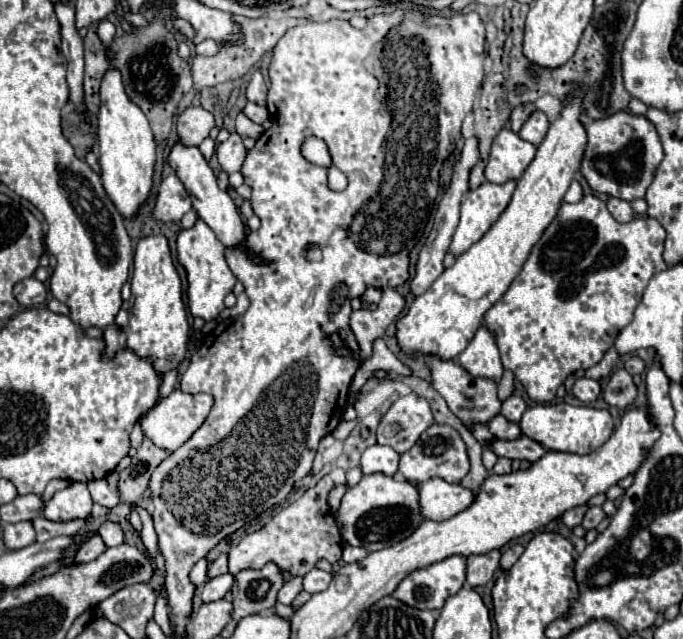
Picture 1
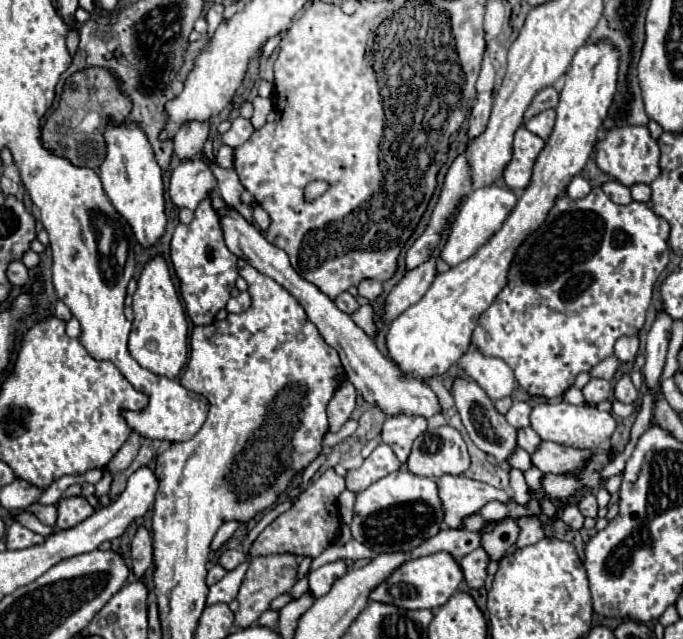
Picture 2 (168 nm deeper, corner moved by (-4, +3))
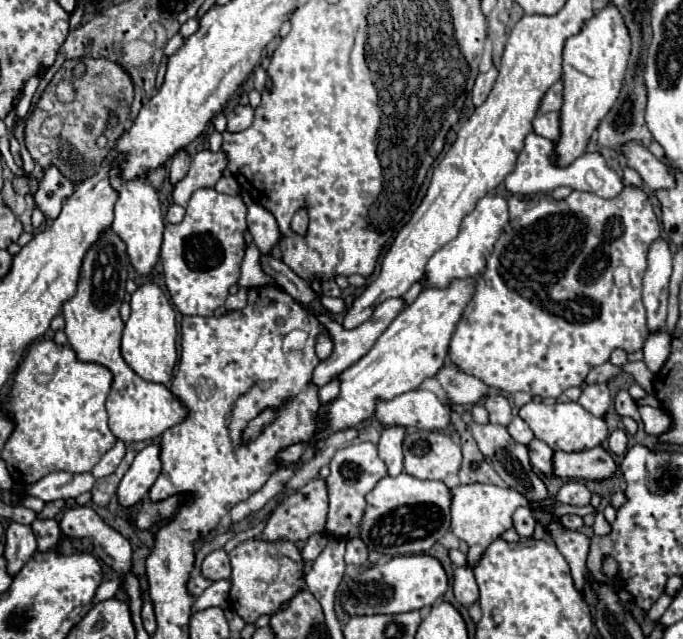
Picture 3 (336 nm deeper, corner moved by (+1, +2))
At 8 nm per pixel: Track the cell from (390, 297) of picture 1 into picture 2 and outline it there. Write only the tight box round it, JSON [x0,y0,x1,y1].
[334,291,358,313]

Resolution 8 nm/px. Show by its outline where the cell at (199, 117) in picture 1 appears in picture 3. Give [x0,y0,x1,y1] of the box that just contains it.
[169,150,189,182]

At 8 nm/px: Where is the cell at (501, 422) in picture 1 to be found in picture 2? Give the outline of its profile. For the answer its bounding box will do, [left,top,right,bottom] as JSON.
[518,427,542,453]

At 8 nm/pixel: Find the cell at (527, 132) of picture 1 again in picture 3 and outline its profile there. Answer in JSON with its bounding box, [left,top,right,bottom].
[533,112,559,140]

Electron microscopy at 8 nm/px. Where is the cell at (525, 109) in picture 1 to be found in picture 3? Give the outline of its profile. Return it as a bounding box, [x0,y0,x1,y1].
[539,80,563,114]

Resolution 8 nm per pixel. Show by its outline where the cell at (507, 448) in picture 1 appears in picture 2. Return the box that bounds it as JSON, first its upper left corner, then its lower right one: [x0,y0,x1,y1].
[532,441,594,473]

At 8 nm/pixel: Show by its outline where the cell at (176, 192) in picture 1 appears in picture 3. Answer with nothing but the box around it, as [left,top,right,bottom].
[173,150,227,206]

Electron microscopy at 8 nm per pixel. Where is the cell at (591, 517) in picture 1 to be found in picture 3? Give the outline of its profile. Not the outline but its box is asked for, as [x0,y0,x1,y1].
[555,482,591,506]

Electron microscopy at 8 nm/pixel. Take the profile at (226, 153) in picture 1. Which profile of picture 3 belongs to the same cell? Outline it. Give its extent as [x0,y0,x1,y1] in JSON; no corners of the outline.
[227,106,253,132]

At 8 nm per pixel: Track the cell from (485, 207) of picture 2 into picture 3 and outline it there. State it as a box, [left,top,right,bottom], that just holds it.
[421,194,509,288]

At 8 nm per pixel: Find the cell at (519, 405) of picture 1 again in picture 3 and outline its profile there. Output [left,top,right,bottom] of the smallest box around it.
[507,414,533,444]

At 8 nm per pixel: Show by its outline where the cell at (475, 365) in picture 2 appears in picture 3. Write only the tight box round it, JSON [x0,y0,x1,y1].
[485,392,513,426]

